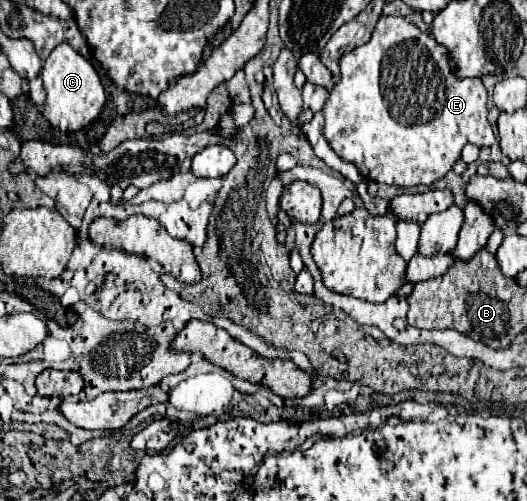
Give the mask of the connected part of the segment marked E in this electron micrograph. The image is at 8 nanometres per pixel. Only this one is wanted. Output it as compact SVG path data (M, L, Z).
M380 16L368 44L340 58L342 78L330 90L324 106L324 138L332 150L358 168L366 180L416 186L432 184L448 174L466 144L492 146L496 138L486 120L488 92L480 78L456 80L448 66L448 52L430 36L420 32L402 16Z

